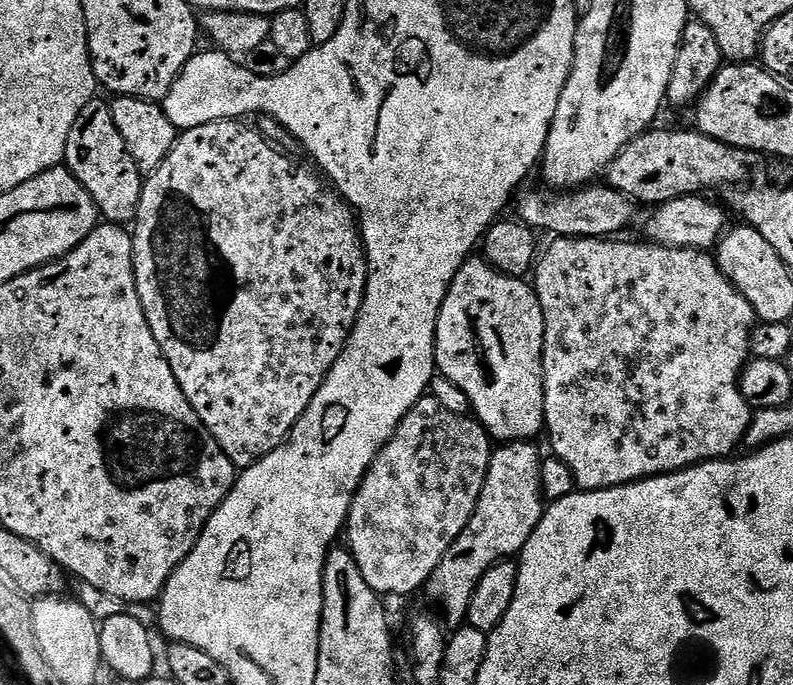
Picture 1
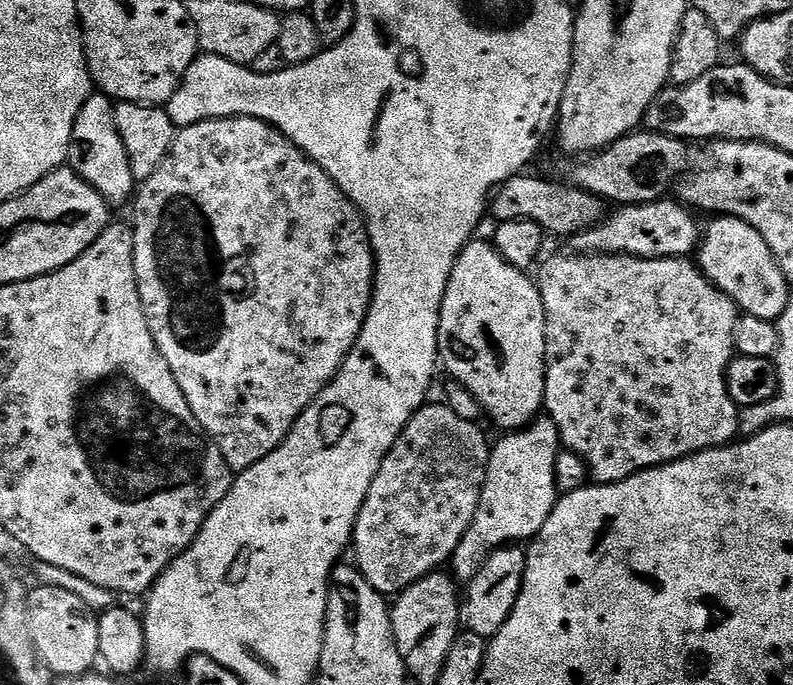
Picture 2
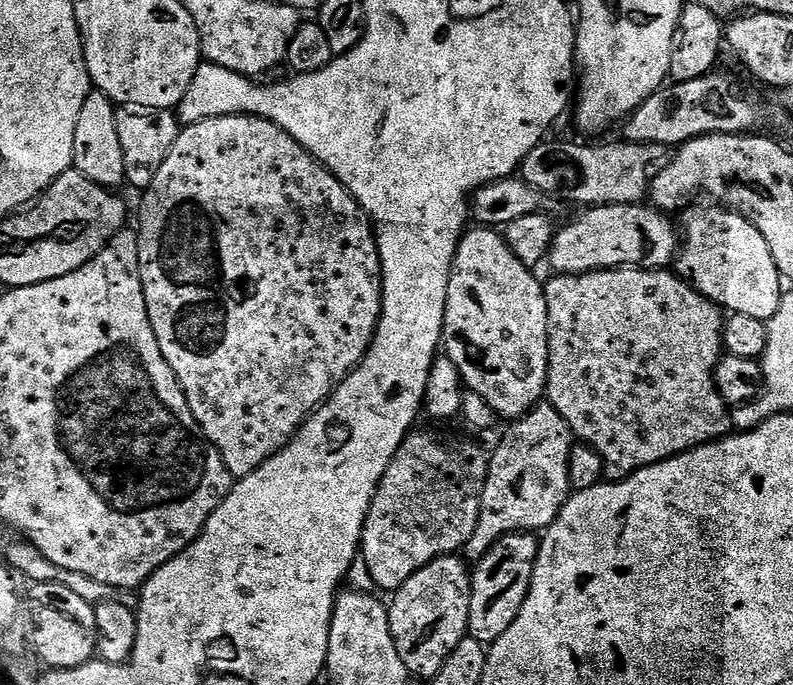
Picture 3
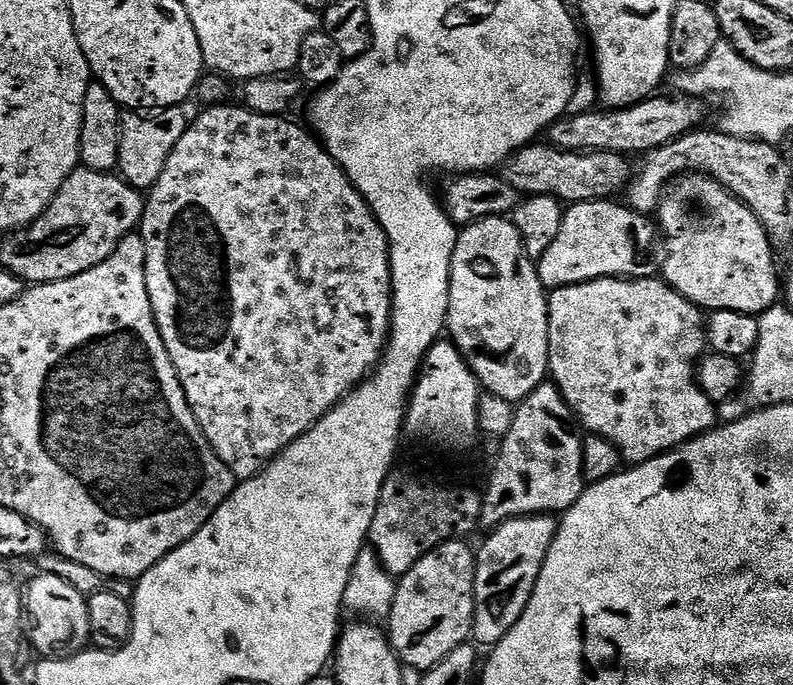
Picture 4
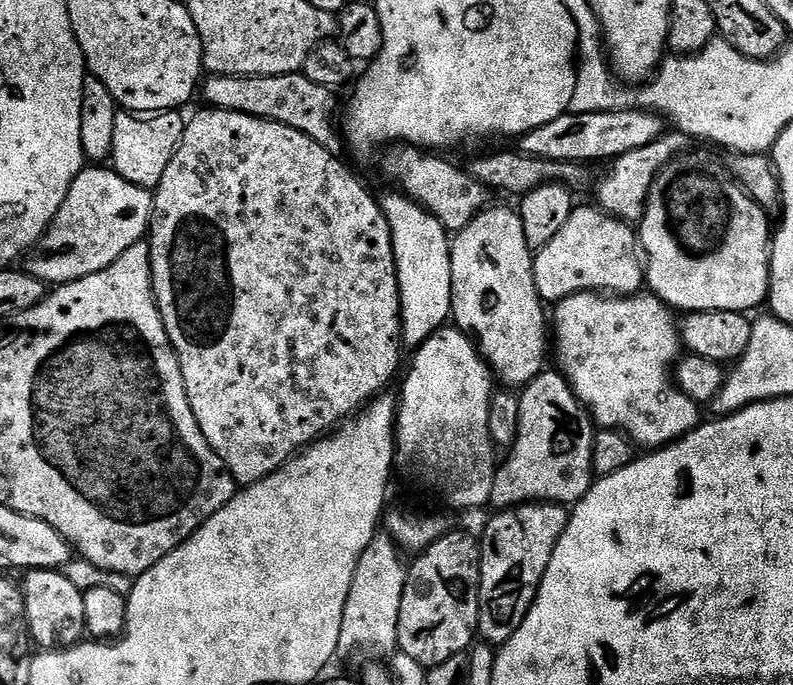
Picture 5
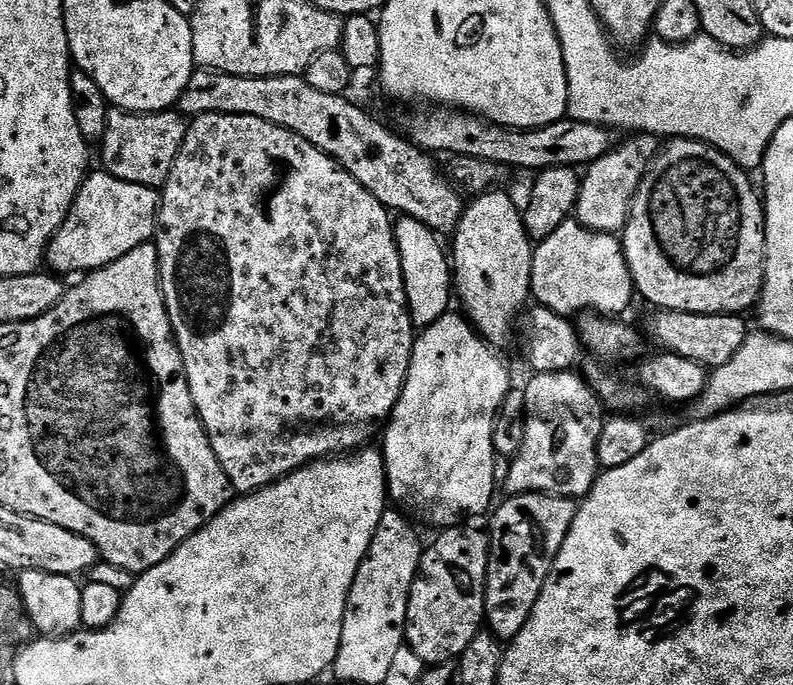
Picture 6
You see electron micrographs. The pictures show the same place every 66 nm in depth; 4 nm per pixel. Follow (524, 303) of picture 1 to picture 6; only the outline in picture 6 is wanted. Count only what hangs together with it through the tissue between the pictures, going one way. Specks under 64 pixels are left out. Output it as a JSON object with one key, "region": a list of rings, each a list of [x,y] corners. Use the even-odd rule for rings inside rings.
{"region":[[[504,190],[485,192],[473,200],[476,201],[465,207],[458,222],[452,248],[450,244],[454,292],[460,295],[472,327],[489,344],[501,346],[511,338],[515,328],[517,331],[518,321],[530,300],[534,244],[524,229],[521,209],[518,204],[516,208]]]}

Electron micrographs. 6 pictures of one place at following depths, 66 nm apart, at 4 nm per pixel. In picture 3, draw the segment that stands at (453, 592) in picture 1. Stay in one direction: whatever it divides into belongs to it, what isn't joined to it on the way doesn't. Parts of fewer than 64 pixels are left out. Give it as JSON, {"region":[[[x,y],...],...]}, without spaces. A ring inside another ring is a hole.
{"region":[[[541,402],[507,427],[496,453],[493,451],[488,461],[476,533],[462,549],[472,562],[481,560],[503,536],[514,532],[536,534],[548,529],[572,492],[570,454],[574,437],[566,418],[552,404]]]}

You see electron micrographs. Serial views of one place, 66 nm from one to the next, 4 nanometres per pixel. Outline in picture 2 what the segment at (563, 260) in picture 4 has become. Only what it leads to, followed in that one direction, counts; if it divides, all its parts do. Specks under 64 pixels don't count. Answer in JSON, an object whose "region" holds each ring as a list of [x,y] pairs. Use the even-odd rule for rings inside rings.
{"region":[[[661,198],[649,204],[630,204],[615,209],[616,213],[605,215],[604,221],[582,234],[571,237],[575,251],[580,254],[607,254],[609,256],[637,256],[647,260],[657,260],[667,256],[691,257],[699,249],[702,239],[702,224],[696,221],[697,213],[679,199]]]}

